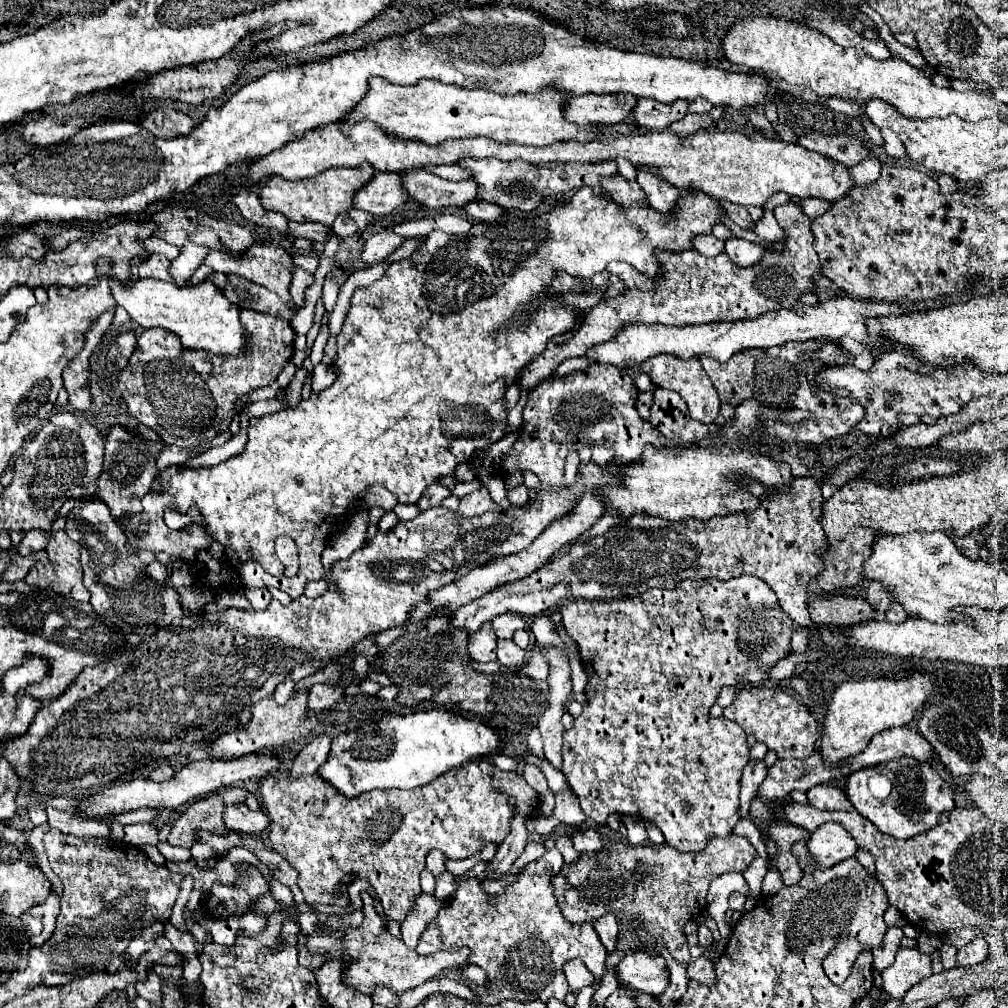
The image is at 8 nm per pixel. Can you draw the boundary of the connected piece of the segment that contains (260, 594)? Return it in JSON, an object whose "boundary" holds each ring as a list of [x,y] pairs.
{"boundary":[[[246,587],[244,595],[248,597],[248,601],[250,601],[250,605],[254,609],[264,609],[264,607],[268,607],[268,601],[272,601],[272,597],[270,597],[270,593],[266,589],[250,589],[250,587]]]}

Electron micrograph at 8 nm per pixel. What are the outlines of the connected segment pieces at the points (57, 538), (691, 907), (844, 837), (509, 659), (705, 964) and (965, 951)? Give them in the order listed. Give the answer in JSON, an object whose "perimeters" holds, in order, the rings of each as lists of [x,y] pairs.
{"perimeters":[[[[56,531],[54,533],[54,539],[46,545],[46,551],[48,551],[48,557],[50,557],[50,563],[52,567],[40,567],[38,571],[30,571],[28,577],[26,577],[26,583],[28,585],[38,585],[40,589],[52,589],[60,595],[66,595],[66,597],[72,597],[80,603],[88,601],[90,599],[90,593],[88,589],[82,585],[82,565],[80,565],[80,545],[72,543],[64,531]]],[[[740,835],[712,837],[706,849],[698,853],[682,853],[668,843],[628,847],[626,843],[608,841],[598,853],[580,853],[578,861],[564,863],[552,877],[552,887],[558,907],[570,923],[594,923],[614,913],[618,919],[642,925],[642,937],[648,945],[656,945],[656,941],[662,939],[672,959],[686,965],[692,957],[688,953],[684,925],[706,913],[704,907],[710,883],[722,871],[748,869],[754,857],[756,849]]],[[[824,823],[806,841],[810,859],[818,867],[832,867],[848,857],[854,857],[858,845],[842,825]]],[[[500,639],[498,641],[498,661],[502,665],[522,665],[524,649],[516,647],[512,639]]],[[[698,957],[698,959],[692,959],[688,963],[688,979],[694,979],[702,985],[714,985],[716,983],[716,967],[712,961],[704,959],[704,957]]],[[[976,937],[968,945],[958,949],[958,965],[964,967],[978,965],[986,959],[986,955],[988,955],[988,941],[984,937]]]]}

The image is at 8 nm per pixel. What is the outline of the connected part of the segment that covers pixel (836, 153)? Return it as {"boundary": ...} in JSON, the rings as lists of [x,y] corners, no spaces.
{"boundary":[[[810,133],[810,135],[798,137],[798,145],[824,153],[828,159],[836,159],[844,167],[854,167],[858,161],[870,155],[870,151],[864,147],[860,139],[852,139],[846,135]]]}

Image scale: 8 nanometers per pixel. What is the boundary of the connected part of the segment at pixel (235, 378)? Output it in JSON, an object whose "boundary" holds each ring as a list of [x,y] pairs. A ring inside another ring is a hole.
{"boundary":[[[244,309],[240,319],[244,325],[248,325],[248,329],[252,329],[252,353],[248,353],[248,357],[212,357],[212,353],[184,349],[180,339],[164,329],[146,329],[138,337],[138,349],[130,357],[128,367],[118,375],[118,389],[128,405],[128,411],[140,423],[150,427],[166,445],[196,447],[228,431],[228,425],[236,413],[236,403],[250,391],[276,381],[284,363],[294,355],[294,331],[286,319],[264,315],[252,309]]]}

